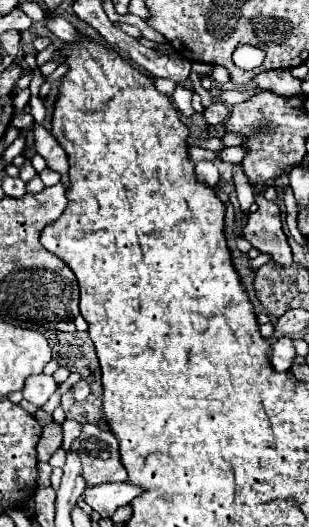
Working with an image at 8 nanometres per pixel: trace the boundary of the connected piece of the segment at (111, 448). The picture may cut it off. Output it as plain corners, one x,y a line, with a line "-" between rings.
85,424
81,436
73,442
75,444
93,444
81,446
83,454
77,454
81,460
83,479
88,486
99,482
123,482
127,480
125,468
119,460
119,444
117,438
109,430
101,430
93,424

